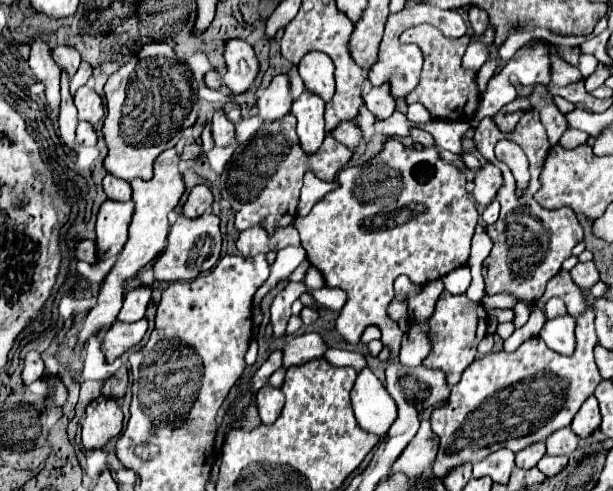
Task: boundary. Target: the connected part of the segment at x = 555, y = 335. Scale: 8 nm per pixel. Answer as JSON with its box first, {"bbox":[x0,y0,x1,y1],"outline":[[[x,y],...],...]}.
{"bbox":[541,316,575,354],"outline":[[[559,316],[555,320],[547,320],[541,336],[545,344],[559,352],[559,354],[573,354],[575,350],[575,318],[573,316]]]}

